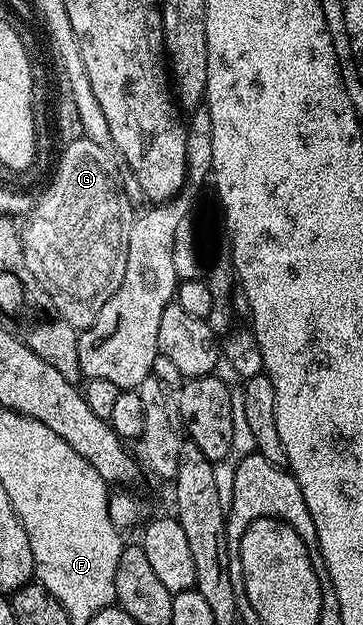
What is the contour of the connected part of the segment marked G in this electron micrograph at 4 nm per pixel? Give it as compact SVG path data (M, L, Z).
M85 136L79 141L66 142L64 149L67 150L59 157L51 186L44 191L43 197L41 193L35 208L26 218L27 229L25 225L22 230L23 254L30 277L37 279L53 303L57 303L59 316L82 331L91 326L97 315L101 315L101 307L113 299L117 287L121 287L121 279L125 279L129 231L135 222L137 209L121 183L120 166L115 165L116 158L112 154L101 151L101 147Z

